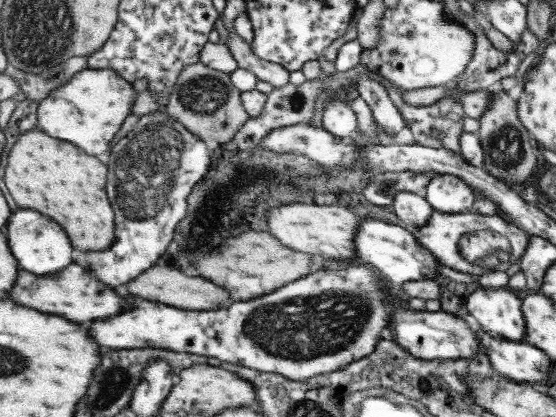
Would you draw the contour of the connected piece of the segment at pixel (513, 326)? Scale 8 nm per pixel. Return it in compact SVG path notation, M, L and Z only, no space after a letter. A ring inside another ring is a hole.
M480 285L466 297L465 307L490 336L527 343L523 294L508 287L486 289Z

